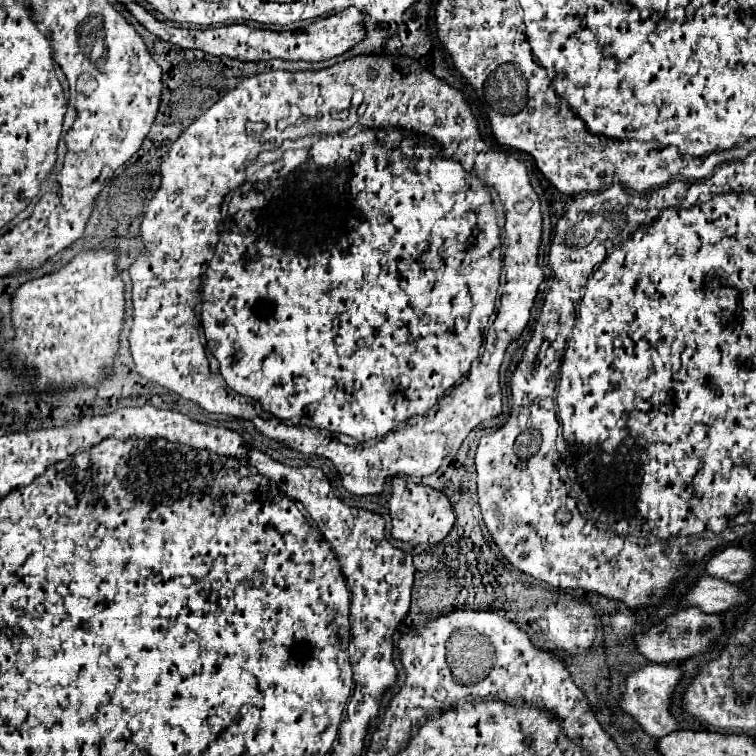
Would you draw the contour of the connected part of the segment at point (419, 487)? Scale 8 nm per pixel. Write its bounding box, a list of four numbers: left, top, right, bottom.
[387,478,455,544]

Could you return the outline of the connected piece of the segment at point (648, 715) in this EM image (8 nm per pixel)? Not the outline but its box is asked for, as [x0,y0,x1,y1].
[619,662,681,738]

